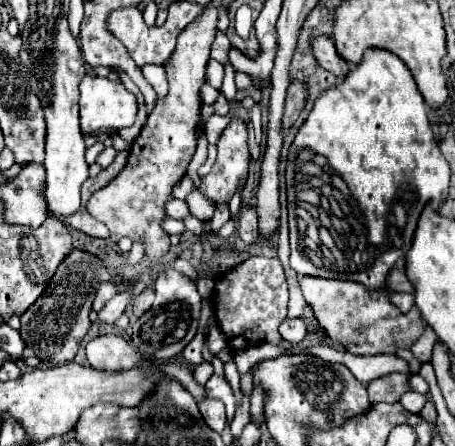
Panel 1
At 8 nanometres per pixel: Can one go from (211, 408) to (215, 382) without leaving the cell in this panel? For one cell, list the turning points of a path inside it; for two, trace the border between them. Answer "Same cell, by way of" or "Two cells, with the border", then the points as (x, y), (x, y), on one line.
Two cells, with the border (207, 397), (213, 399), (220, 399), (221, 401), (223, 401), (226, 407), (226, 414), (229, 423)

